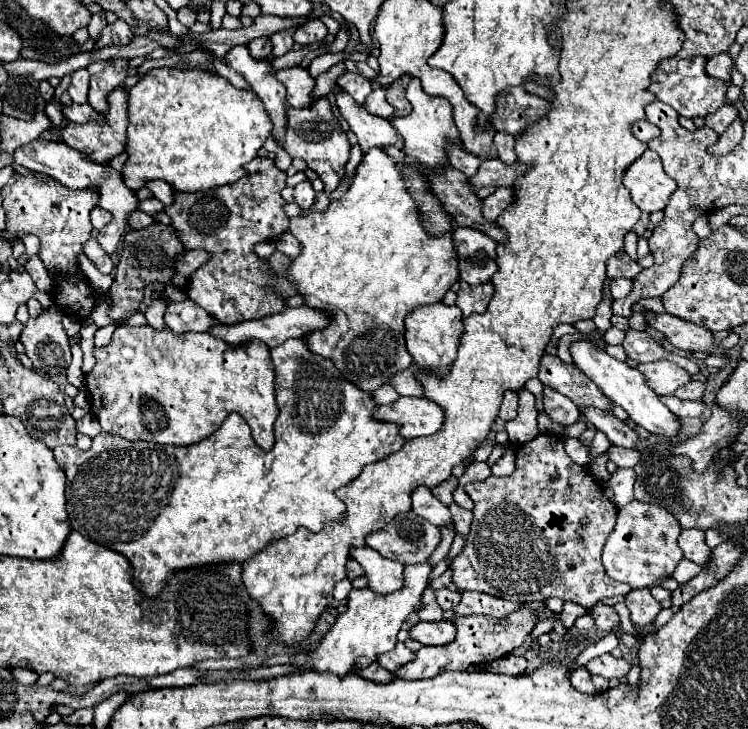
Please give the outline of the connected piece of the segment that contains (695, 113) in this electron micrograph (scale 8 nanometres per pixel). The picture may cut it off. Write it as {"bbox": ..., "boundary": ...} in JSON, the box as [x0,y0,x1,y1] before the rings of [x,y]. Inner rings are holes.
{"bbox":[649,57,727,117],"boundary":[[[669,57],[657,65],[657,69],[651,75],[651,85],[649,91],[663,103],[671,105],[679,115],[683,117],[705,117],[719,107],[727,105],[725,93],[727,85],[721,79],[715,79],[707,75],[705,71],[705,57],[691,57],[691,59],[679,59],[679,57]]]}

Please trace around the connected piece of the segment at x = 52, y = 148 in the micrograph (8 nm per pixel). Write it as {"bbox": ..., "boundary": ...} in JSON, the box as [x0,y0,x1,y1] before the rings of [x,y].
{"bbox":[13,139,139,255],"boundary":[[[37,139],[37,141],[29,143],[29,145],[23,145],[23,147],[15,149],[13,157],[15,157],[17,165],[23,165],[23,167],[27,167],[31,171],[39,171],[43,175],[49,175],[49,177],[57,179],[59,183],[63,183],[69,189],[93,189],[93,191],[97,191],[99,193],[97,207],[101,207],[101,209],[105,209],[105,211],[109,211],[113,215],[113,221],[99,231],[97,241],[101,243],[101,247],[109,255],[113,255],[117,251],[117,243],[121,241],[121,237],[125,233],[125,227],[127,227],[127,221],[129,221],[131,213],[139,209],[137,195],[133,195],[133,191],[129,191],[125,187],[119,171],[115,171],[109,165],[95,163],[85,153],[81,153],[81,151],[77,151],[77,149],[73,149],[73,147],[65,145],[65,143],[57,143],[57,141],[41,141],[41,139]]]}

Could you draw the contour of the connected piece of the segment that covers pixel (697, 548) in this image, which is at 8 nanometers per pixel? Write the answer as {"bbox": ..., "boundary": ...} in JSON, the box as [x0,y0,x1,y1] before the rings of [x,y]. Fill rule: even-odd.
{"bbox":[679,529,711,567],"boundary":[[[683,529],[679,537],[679,547],[683,549],[685,559],[705,567],[711,559],[711,547],[705,543],[705,533],[697,529]]]}

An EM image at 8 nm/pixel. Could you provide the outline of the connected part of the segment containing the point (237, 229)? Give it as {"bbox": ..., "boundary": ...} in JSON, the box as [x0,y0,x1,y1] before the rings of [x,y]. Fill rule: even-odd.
{"bbox":[165,157,289,325],"boundary":[[[255,157],[251,163],[247,163],[245,169],[249,173],[243,179],[239,179],[237,183],[229,183],[225,187],[217,187],[213,191],[197,191],[197,195],[181,195],[175,191],[175,203],[171,207],[165,207],[165,213],[171,217],[173,227],[185,249],[199,249],[199,247],[203,249],[205,245],[209,245],[213,259],[191,275],[187,297],[195,301],[201,309],[205,309],[209,315],[213,315],[219,323],[225,325],[233,325],[249,319],[261,319],[265,315],[285,309],[283,299],[269,299],[265,291],[261,291],[261,279],[257,279],[257,275],[265,275],[269,267],[263,259],[259,259],[253,253],[253,245],[261,241],[273,241],[289,227],[289,217],[283,211],[285,201],[281,199],[281,189],[285,187],[287,175],[281,169],[277,169],[269,157]]]}

